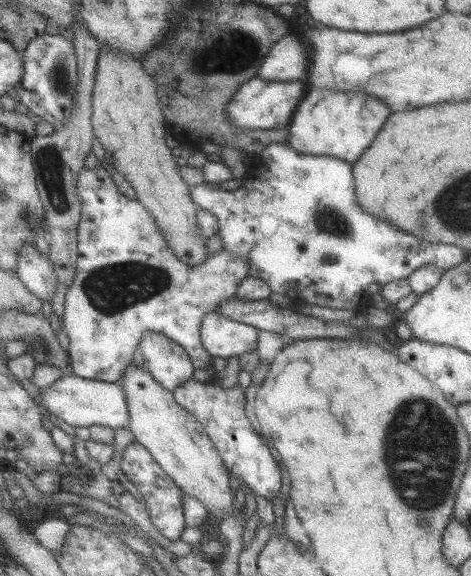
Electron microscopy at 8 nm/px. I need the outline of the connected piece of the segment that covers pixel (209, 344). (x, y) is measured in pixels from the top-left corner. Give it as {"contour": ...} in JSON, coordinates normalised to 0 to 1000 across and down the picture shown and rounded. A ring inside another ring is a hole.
{"contour":[[[465,543],[439,545],[427,569],[427,599],[448,618],[486,623],[548,604],[541,568]]]}

